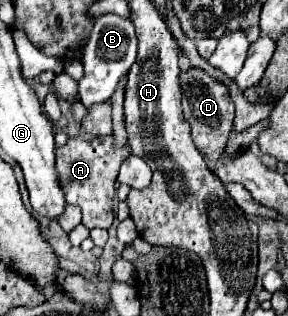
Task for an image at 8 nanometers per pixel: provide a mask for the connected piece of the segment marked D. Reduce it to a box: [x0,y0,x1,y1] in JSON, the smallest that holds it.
[180,69,234,163]

